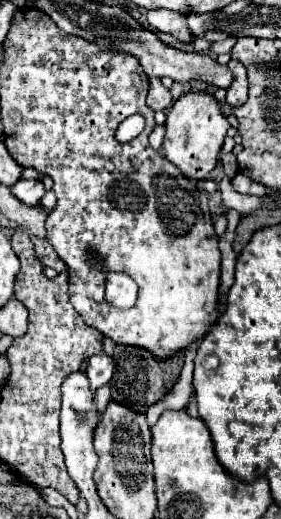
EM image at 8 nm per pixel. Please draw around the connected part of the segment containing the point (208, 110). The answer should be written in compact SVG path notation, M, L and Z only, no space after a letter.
M188 92L182 94L168 118L166 118L166 136L162 142L162 154L190 180L204 180L220 160L220 150L226 138L230 124L220 112L220 104L208 92Z

